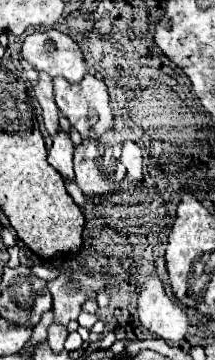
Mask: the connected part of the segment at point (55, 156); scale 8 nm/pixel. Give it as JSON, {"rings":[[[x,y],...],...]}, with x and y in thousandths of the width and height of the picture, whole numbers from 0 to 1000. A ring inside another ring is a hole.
{"rings":[[[284,353],[265,358],[265,375],[247,375],[247,403],[228,414],[228,453],[237,464],[256,464],[293,497],[321,497],[340,503],[349,486],[340,486],[340,397],[330,397],[330,381],[312,364],[293,364]]]}

